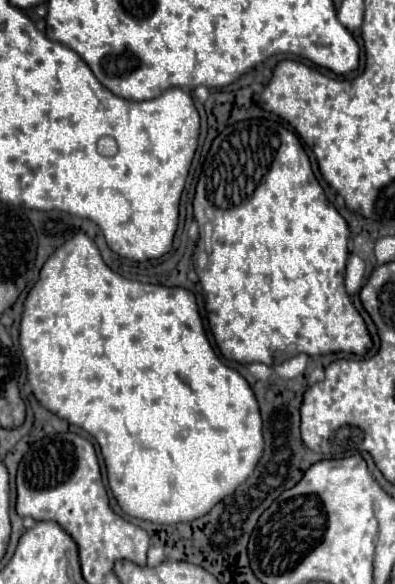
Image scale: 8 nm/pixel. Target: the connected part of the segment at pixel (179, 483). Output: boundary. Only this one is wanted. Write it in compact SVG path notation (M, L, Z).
M78 232L66 244L56 248L54 254L42 266L40 276L42 278L32 286L32 290L24 300L24 312L20 320L20 350L26 360L28 384L36 400L56 416L68 420L78 428L84 428L90 436L94 436L104 456L112 494L118 506L122 508L122 512L126 512L128 516L150 520L156 524L174 524L174 522L190 522L208 514L214 508L214 504L218 504L222 498L232 494L254 472L254 466L262 456L264 438L262 438L262 418L258 412L258 402L254 398L254 392L236 370L224 366L216 358L214 350L208 344L208 338L204 336L194 294L184 288L166 288L160 284L158 286L142 284L142 282L132 282L128 278L122 278L120 274L112 272L104 264L96 244L84 232Z

